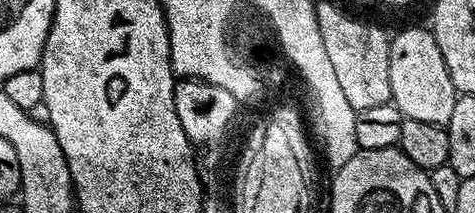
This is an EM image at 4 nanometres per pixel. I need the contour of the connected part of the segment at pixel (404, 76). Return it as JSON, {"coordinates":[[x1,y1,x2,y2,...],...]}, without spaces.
{"coordinates":[[407,26,399,35,390,39,389,80,391,81,391,102,402,112,404,118,425,120,425,124,446,126,453,116,453,104,457,91,445,68,445,56,437,48,437,40,430,29]]}

